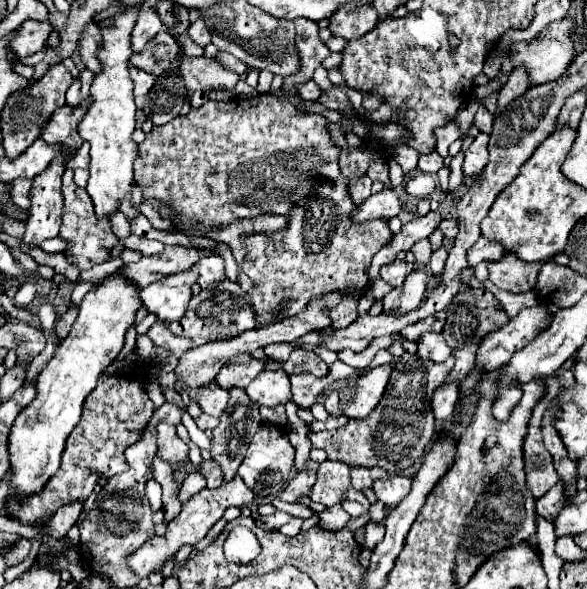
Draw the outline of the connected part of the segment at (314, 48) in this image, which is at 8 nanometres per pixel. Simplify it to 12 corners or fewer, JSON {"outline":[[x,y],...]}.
{"outline":[[296,19],[300,73],[282,79],[286,97],[312,79],[330,55],[318,37],[318,23]]}

